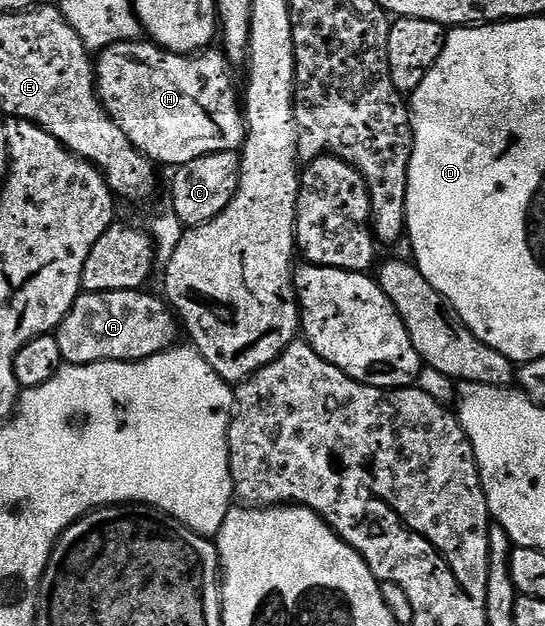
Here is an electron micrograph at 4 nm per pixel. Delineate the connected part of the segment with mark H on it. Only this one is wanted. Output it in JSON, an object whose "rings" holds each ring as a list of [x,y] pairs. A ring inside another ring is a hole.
{"rings":[[[145,39],[125,40],[124,42],[116,42],[101,49],[97,53],[96,63],[94,65],[94,74],[98,85],[98,96],[102,99],[102,104],[106,107],[106,112],[117,122],[117,125],[124,130],[124,134],[128,134],[130,141],[137,148],[142,149],[151,160],[159,165],[171,164],[177,166],[179,164],[187,164],[201,156],[207,156],[213,152],[238,152],[244,141],[246,141],[246,117],[244,115],[244,104],[240,99],[240,84],[234,81],[235,65],[231,64],[225,51],[203,50],[197,54],[187,54],[184,52],[171,52],[170,49],[162,47],[160,44],[147,42]]]}

